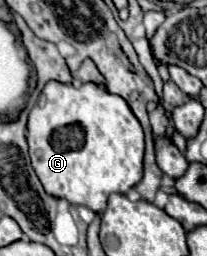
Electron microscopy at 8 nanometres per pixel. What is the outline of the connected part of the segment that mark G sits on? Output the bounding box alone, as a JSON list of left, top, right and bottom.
[27,80,143,212]

